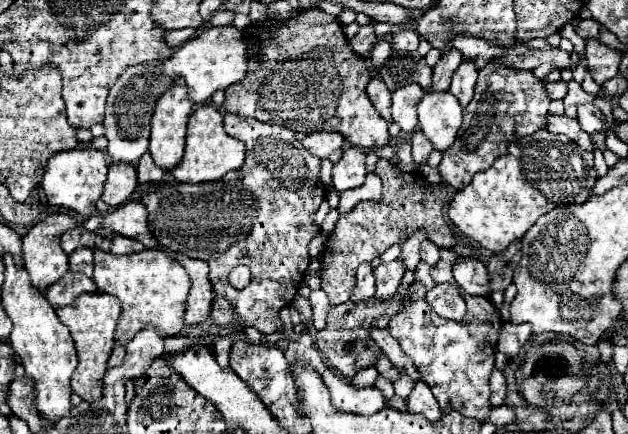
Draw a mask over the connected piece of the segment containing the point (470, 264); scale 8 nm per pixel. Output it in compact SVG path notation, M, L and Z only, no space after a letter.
M459 255L459 259L455 259L453 277L459 283L459 287L469 295L485 295L487 297L491 293L491 289L487 285L489 273L477 257Z

